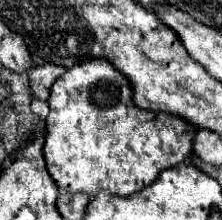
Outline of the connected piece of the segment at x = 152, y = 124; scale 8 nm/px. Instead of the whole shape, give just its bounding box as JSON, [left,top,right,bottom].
[44,61,196,197]

